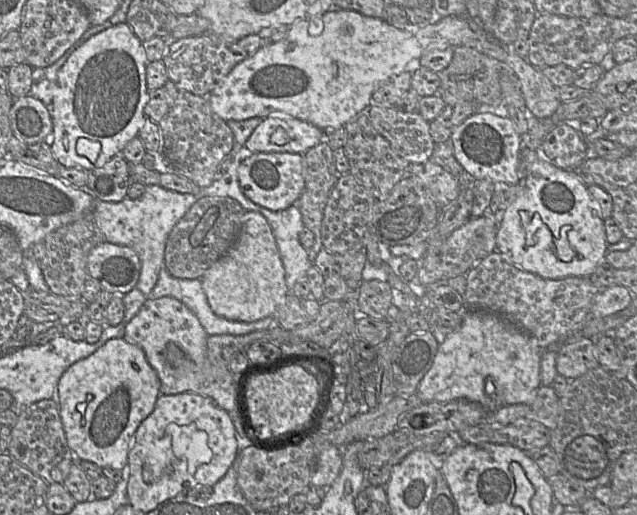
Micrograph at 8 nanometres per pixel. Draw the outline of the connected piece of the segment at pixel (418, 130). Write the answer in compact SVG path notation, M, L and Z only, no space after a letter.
M370 105L368 116L374 128L406 162L422 164L431 159L436 143L430 133L430 123L419 112Z

